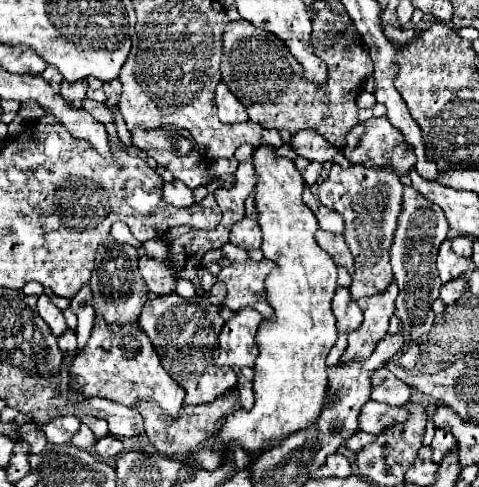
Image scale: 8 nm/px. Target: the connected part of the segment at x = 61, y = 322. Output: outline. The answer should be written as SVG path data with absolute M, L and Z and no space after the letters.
M41 295L39 313L41 313L43 321L49 325L51 333L53 333L55 337L61 337L61 335L69 329L67 323L65 323L65 319L63 319L63 313L61 313L57 307L53 307L53 303L47 301L47 295Z

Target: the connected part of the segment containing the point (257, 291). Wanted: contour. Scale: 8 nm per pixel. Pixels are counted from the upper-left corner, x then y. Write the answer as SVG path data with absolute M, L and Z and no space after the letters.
M245 261L231 263L219 271L219 281L227 285L227 295L223 305L231 311L241 311L245 307L257 309L266 320L273 319L273 307L267 303L265 279L275 267L273 261Z

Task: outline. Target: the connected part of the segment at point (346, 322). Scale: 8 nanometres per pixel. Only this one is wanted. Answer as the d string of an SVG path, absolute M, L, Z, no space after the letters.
M337 287L337 293L333 297L333 313L337 319L339 333L351 333L363 321L363 313L361 313L359 305L351 299L349 289L343 289L343 287Z

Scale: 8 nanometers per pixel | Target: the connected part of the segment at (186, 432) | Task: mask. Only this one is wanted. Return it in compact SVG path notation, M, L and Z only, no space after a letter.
M229 395L229 397L219 397L219 399L205 403L205 405L183 405L177 419L167 417L167 413L163 413L155 401L137 401L135 409L145 419L147 437L149 437L151 445L155 447L155 451L165 455L165 457L175 459L175 457L183 457L183 455L197 451L201 443L205 443L207 439L217 435L217 429L221 429L221 421L229 413L235 411L235 399Z

